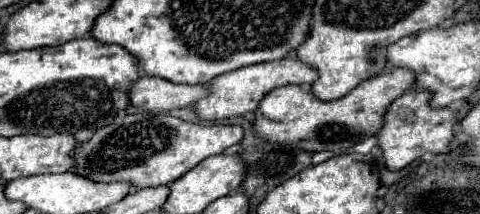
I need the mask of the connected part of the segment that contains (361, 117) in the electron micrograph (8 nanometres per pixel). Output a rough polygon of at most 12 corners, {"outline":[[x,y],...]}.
{"outline":[[394,68],[344,98],[280,86],[260,102],[258,136],[348,152],[382,128],[416,82]]}

